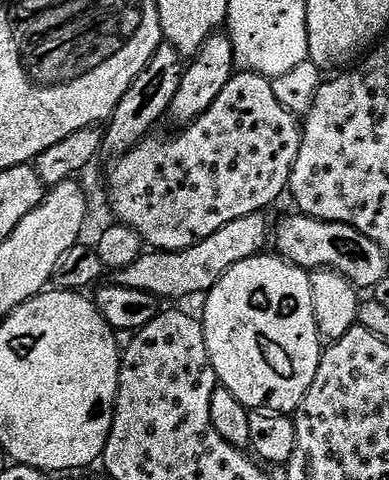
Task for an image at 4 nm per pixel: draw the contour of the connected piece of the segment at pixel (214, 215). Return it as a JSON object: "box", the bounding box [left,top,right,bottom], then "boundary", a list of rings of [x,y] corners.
{"box":[109,72,302,253],"boundary":[[[234,72],[233,78],[219,91],[215,103],[207,107],[207,111],[199,119],[195,119],[191,124],[184,126],[180,130],[178,137],[169,137],[166,141],[160,141],[157,135],[150,135],[141,144],[136,145],[132,151],[125,153],[122,157],[116,158],[112,162],[113,170],[109,173],[109,205],[113,208],[113,213],[118,222],[128,225],[139,236],[146,246],[163,253],[178,253],[187,247],[195,247],[203,239],[215,235],[219,227],[227,227],[227,223],[235,223],[235,219],[243,219],[252,213],[259,213],[268,210],[268,205],[273,205],[281,196],[286,196],[291,179],[291,171],[295,167],[295,159],[299,159],[299,147],[301,146],[302,122],[298,114],[287,111],[279,99],[275,99],[273,82],[268,77],[260,77],[257,73]]]}

